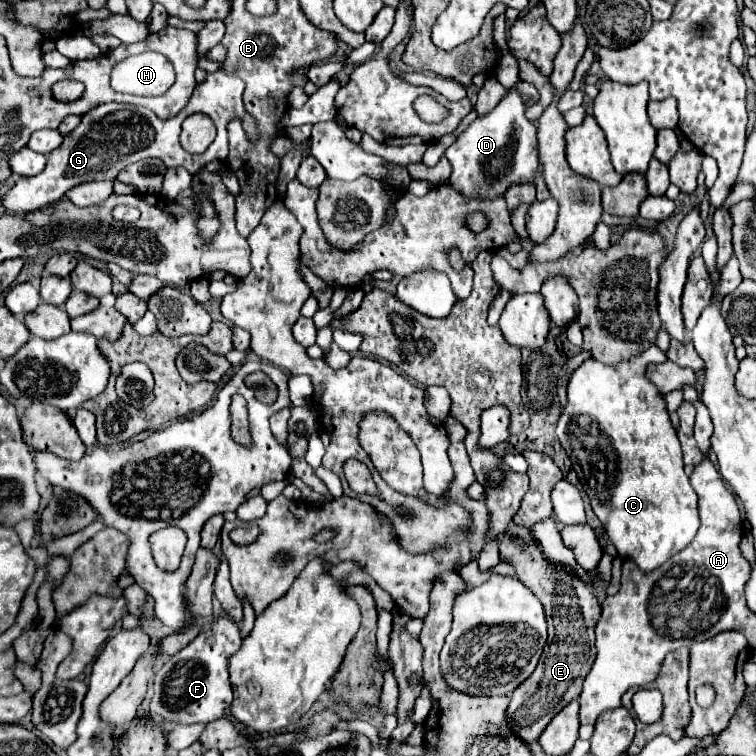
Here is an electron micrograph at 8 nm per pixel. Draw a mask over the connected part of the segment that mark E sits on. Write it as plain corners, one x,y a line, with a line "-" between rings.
510,524
504,532
504,540
500,544
500,560
516,568
518,578
542,602
548,620
548,644
538,662
538,668
512,692
512,702
508,706
508,720
512,730
524,742
534,742
548,726
548,722
570,700
580,696
582,682
588,676
596,658
594,628
600,620
600,602
596,600
588,584
582,584
572,574
550,566
544,560
544,554
536,546
536,542
530,536
524,538
522,526

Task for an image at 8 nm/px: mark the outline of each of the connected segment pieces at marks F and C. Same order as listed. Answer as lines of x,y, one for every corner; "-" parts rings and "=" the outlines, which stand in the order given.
216,618
212,630
200,632
186,648
158,666
148,704
150,718
166,724
208,724
222,718
224,710
232,704
228,660
240,650
240,644
240,628
230,618
=
650,346
638,356
612,366
594,358
586,360
570,378
568,404
564,406
556,426
558,440
568,452
572,466
592,502
592,510
606,528
606,534
616,546
618,556
634,560
644,572
662,566
670,556
684,550
700,528
698,498
684,472
676,428
672,426
664,396
646,378
646,366
652,362
666,362
664,352
656,346

